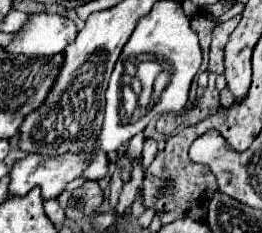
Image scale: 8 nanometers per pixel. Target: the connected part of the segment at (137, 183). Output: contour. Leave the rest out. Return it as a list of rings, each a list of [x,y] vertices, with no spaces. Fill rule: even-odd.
[[[140,157],[133,162],[131,176],[130,182],[123,187],[122,194],[120,194],[120,202],[116,206],[118,214],[122,214],[122,208],[128,208],[132,204],[132,200],[135,200],[138,190],[142,186],[144,174],[140,167]]]

